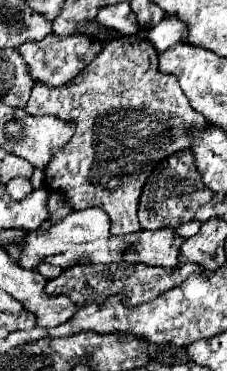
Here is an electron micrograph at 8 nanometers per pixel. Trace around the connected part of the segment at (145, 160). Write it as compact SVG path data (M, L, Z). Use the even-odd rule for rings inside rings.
M120 36L102 42L102 50L94 56L94 60L64 86L50 88L40 80L34 82L26 110L30 114L54 114L62 120L77 124L72 146L68 146L64 152L54 152L54 160L50 160L50 168L44 172L46 186L52 190L62 190L76 210L90 206L102 208L112 220L114 234L130 234L140 228L136 208L142 184L146 182L150 168L154 168L160 160L172 152L186 150L182 124L208 124L204 116L190 108L176 76L158 72L154 46L146 38L138 36Z

